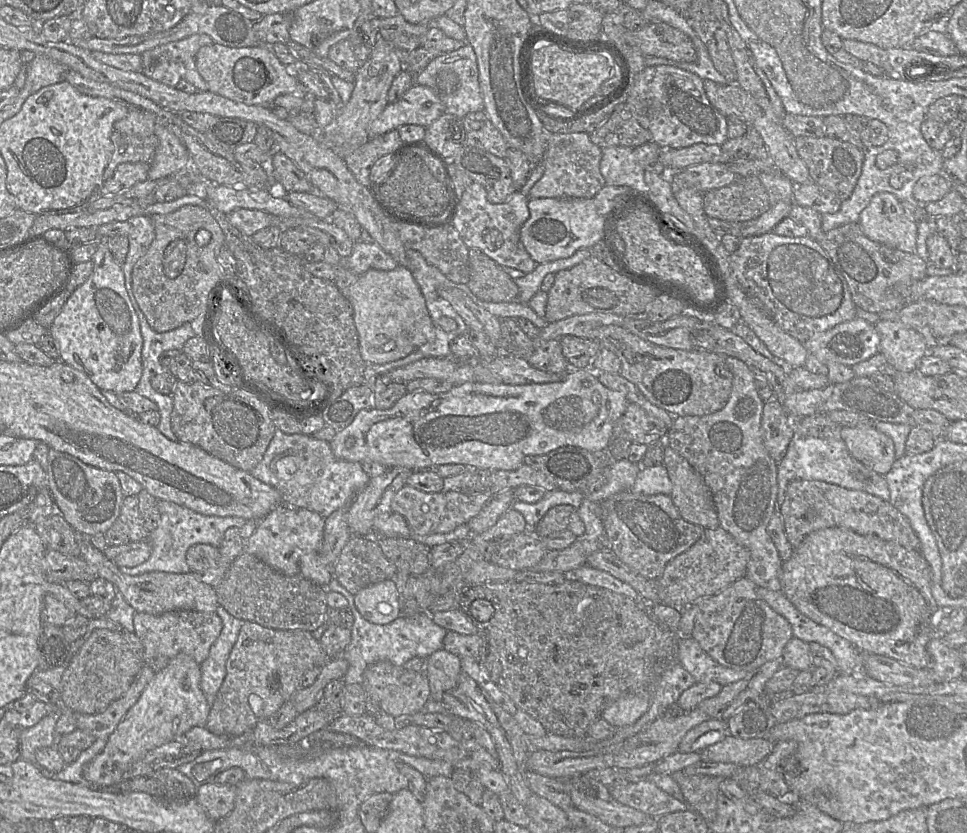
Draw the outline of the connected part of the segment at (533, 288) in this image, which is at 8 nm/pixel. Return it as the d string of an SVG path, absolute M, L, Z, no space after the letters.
M582 248L568 258L538 264L532 272L514 280L519 288L519 295L515 302L528 303L540 290L541 283L547 274L556 274L561 270L570 269L590 256L590 248Z

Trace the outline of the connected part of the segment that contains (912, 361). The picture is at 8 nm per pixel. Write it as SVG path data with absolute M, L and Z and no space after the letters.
M880 320L874 327L880 338L880 351L892 372L917 370L919 361L928 353L923 336L903 323Z

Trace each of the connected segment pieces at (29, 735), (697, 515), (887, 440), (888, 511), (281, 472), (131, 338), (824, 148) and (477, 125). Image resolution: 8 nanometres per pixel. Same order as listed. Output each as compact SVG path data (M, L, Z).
M60 705L58 709L44 716L36 725L26 728L21 732L19 736L20 759L36 764L35 754L37 750L56 745L59 735L56 733L55 726L61 716L62 709L63 708Z
M666 443L663 464L672 483L670 497L682 518L703 529L717 528L717 511L703 477Z
M842 426L840 439L845 443L851 456L877 474L886 475L895 462L891 438L879 432L874 426Z
M794 480L786 488L780 515L791 546L796 548L810 533L831 527L849 529L920 551L920 540L908 518L889 501L863 490L851 490L819 480Z
M277 428L263 459L250 474L274 487L281 494L283 505L306 508L325 519L334 511L349 506L370 479L361 463L336 458L329 442L303 433L285 434Z
M98 239L97 242L97 251L91 259L91 276L72 293L55 317L48 333L58 347L59 360L84 373L100 390L112 391L115 394L132 392L142 375L143 338L137 314L125 288L122 267L115 262L103 240Z
M826 135L823 137L801 136L795 138L794 143L814 183L833 193L841 201L850 197L861 175L864 162L864 150L851 143L830 138Z
M484 111L472 112L462 118L464 146L482 149L498 158L505 158L509 149L498 129Z

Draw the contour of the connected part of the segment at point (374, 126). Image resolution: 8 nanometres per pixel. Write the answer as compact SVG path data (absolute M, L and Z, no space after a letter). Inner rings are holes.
M414 84L403 96L393 103L388 103L379 116L368 126L368 139L397 130L403 125L420 125L428 127L444 114L444 107L435 93L426 86Z

